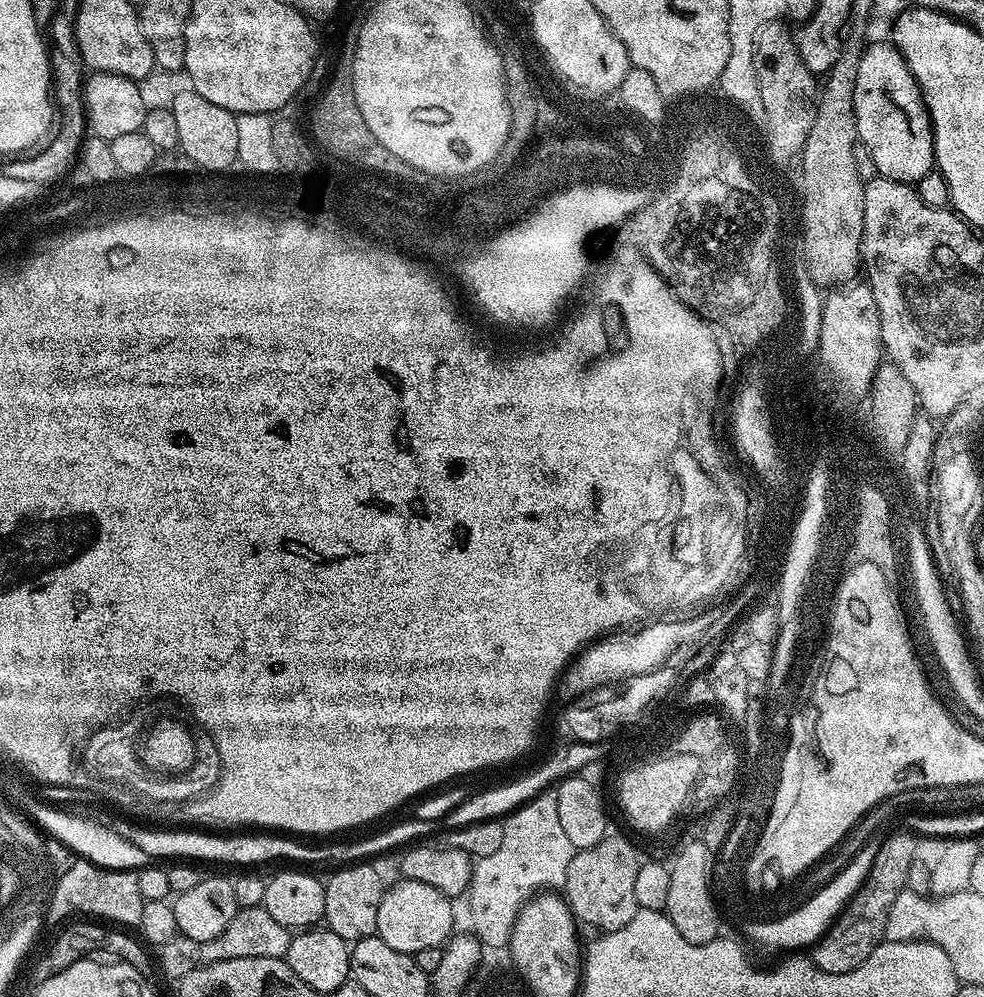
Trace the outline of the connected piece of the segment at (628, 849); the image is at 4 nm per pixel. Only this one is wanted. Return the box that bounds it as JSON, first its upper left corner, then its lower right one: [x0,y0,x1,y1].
[562,834,642,933]

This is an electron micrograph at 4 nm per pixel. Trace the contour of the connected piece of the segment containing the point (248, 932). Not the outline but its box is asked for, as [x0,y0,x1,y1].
[159,908,293,981]

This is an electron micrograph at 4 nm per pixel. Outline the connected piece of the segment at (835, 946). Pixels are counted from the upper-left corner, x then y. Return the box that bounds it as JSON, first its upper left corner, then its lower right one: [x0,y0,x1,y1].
[810,831,917,974]

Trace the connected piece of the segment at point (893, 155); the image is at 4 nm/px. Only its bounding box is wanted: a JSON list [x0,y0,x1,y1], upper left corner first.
[854,41,936,186]

